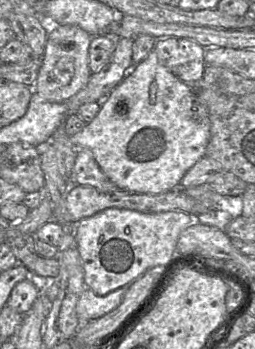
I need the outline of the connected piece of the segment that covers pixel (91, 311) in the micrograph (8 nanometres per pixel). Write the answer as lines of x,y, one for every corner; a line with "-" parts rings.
86,287
82,291
76,304
76,313
80,326
89,320
99,318
116,308
122,301
127,287
118,288
106,295
100,296

